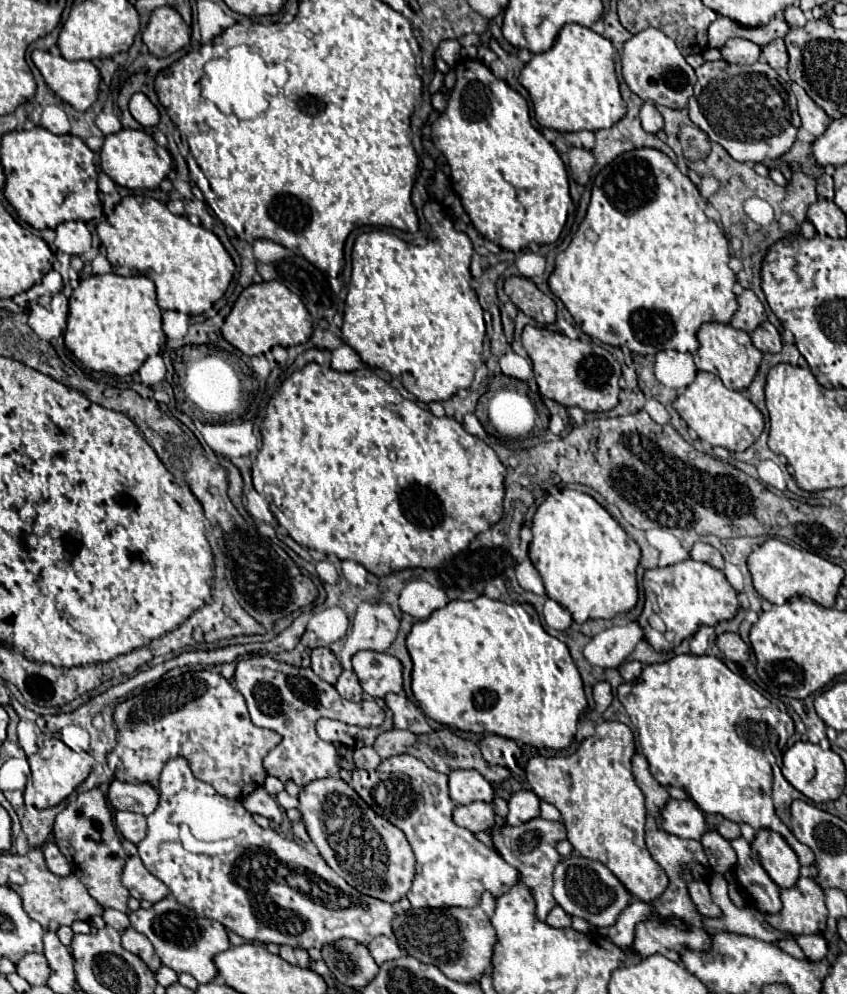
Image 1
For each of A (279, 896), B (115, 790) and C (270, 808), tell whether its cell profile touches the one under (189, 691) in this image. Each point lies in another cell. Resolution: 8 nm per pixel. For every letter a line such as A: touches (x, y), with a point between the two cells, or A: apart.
A: touches (196, 778)
B: touches (136, 783)
C: touches (251, 793)

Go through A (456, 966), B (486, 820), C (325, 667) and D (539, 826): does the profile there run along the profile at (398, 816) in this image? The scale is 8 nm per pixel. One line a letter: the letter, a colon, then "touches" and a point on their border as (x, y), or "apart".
A: touches (456, 906)
B: touches (459, 825)
C: apart
D: touches (507, 862)

